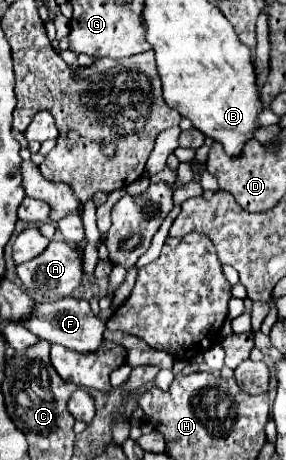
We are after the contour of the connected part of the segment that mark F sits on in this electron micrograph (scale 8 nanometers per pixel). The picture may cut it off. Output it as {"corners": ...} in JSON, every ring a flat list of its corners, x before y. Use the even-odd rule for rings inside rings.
{"corners":[[64,297,64,299,56,301,56,303,40,303,40,305,36,305,32,319,26,323,26,329,30,329,34,335,38,335,44,341,58,343,58,345,74,349,78,353,94,353,104,343,102,333,106,329,106,323,102,323,90,311,88,301,74,299,74,297]]}

